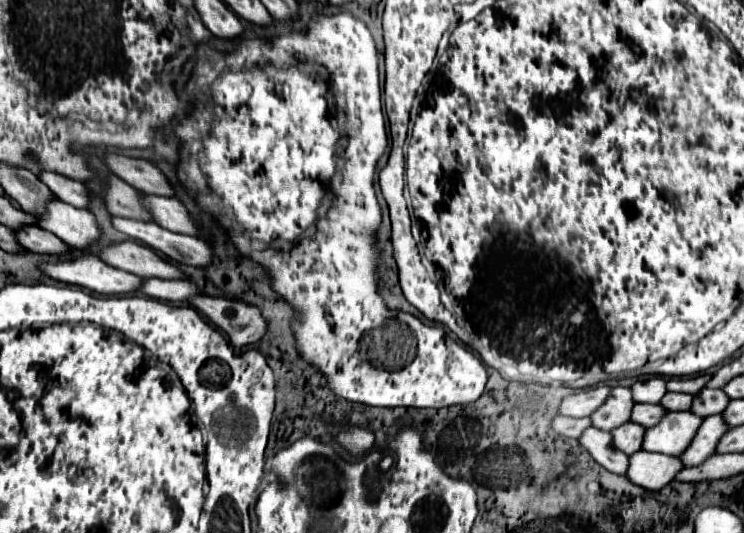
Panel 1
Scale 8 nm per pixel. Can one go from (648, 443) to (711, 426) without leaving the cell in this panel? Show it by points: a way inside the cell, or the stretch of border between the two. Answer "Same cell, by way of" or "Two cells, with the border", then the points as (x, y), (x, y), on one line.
Two cells, with the border (677, 456), (683, 453), (683, 450), (690, 445), (691, 438), (694, 438), (695, 430), (698, 430), (703, 418)

